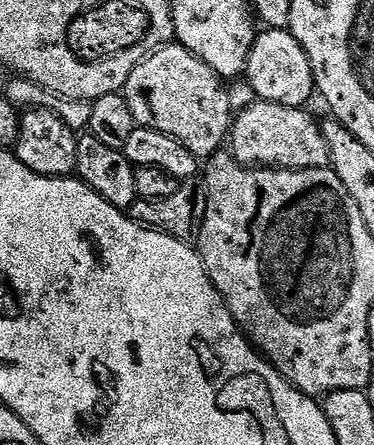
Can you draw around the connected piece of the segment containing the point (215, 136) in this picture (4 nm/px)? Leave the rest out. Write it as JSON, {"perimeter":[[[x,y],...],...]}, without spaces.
{"perimeter":[[[165,44],[136,65],[134,72],[130,72],[122,93],[130,104],[130,112],[134,112],[137,127],[162,132],[190,148],[190,152],[198,160],[207,160],[212,155],[221,153],[223,146],[220,145],[229,141],[234,121],[234,109],[232,110],[232,102],[228,99],[224,86],[222,79],[183,44]]]}

